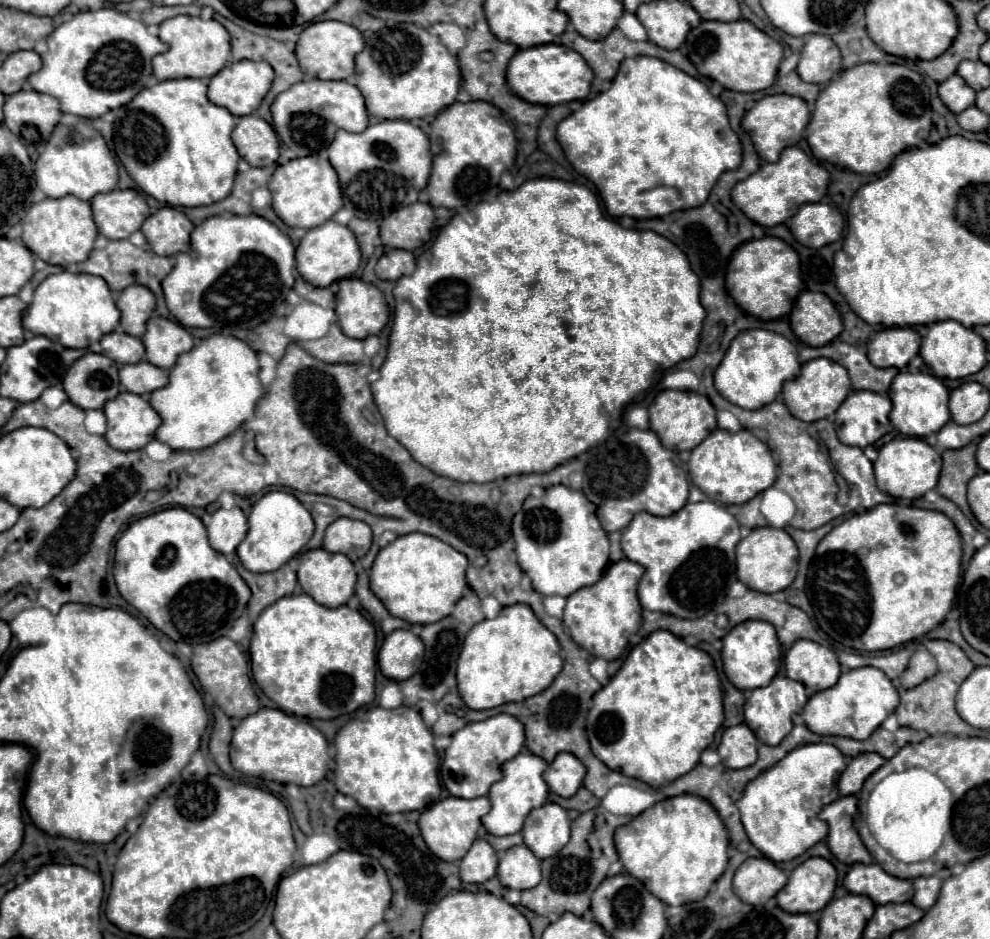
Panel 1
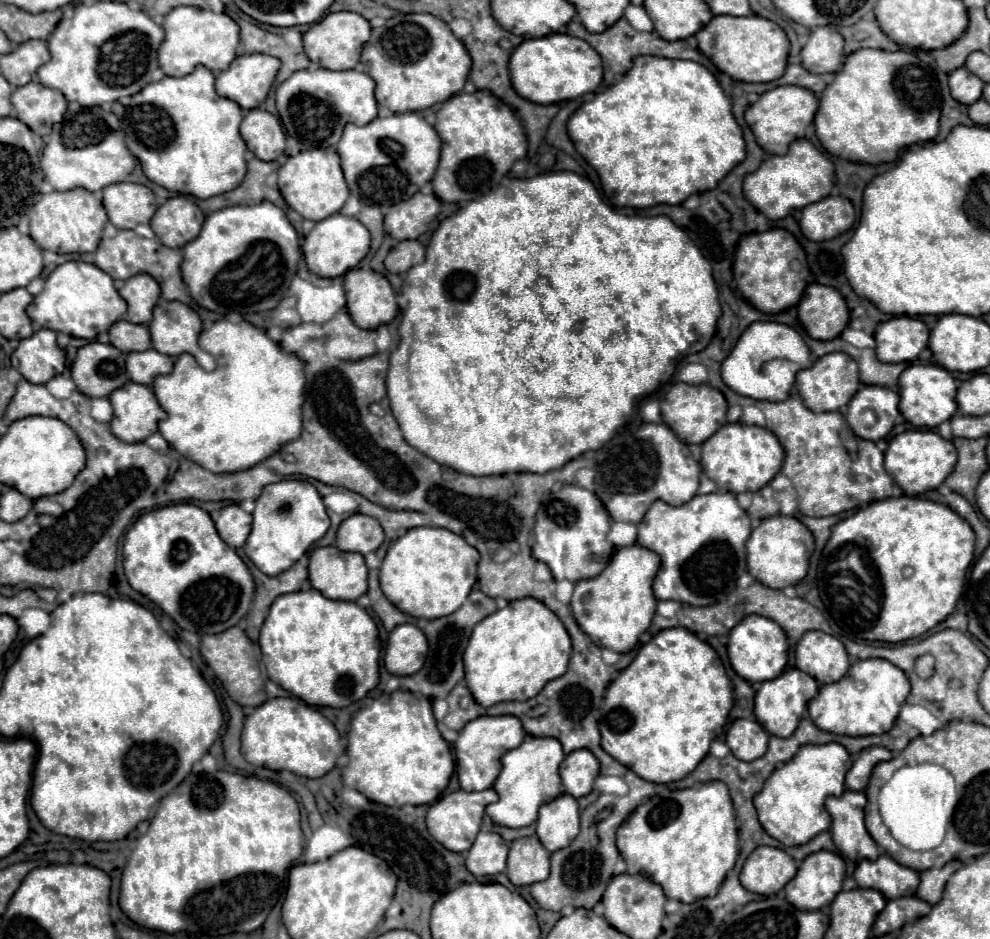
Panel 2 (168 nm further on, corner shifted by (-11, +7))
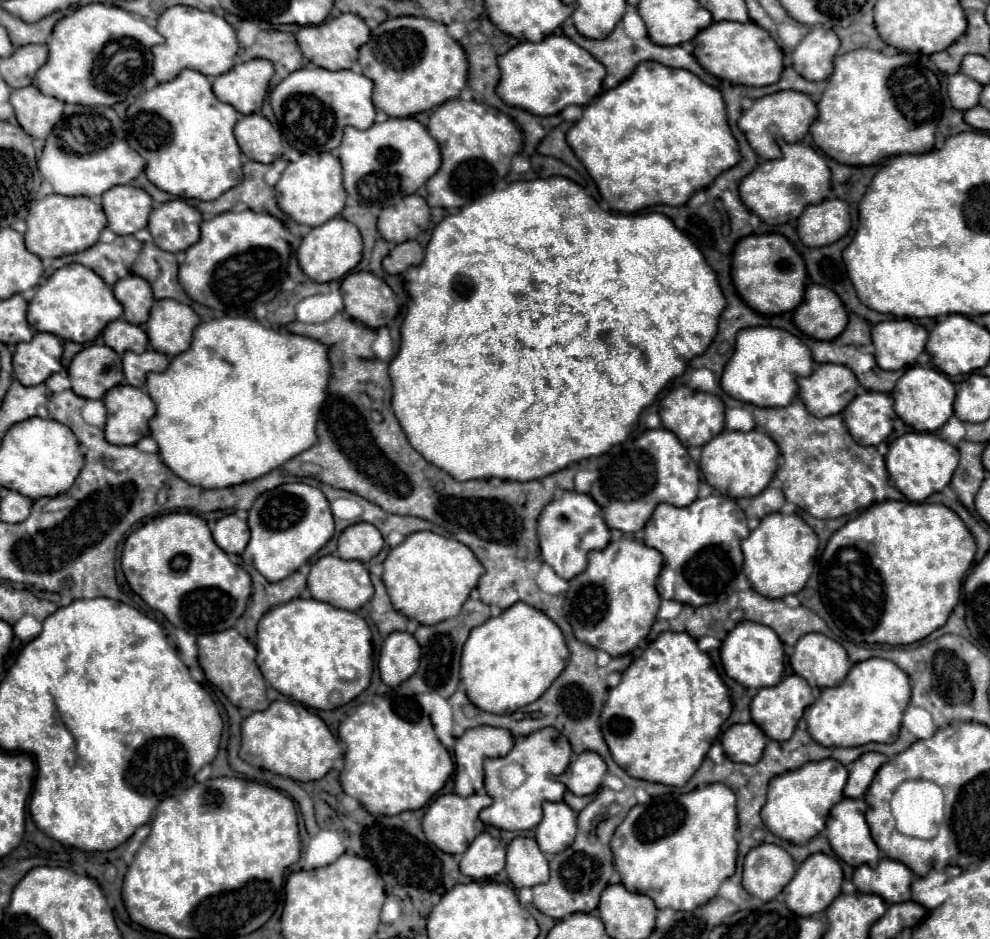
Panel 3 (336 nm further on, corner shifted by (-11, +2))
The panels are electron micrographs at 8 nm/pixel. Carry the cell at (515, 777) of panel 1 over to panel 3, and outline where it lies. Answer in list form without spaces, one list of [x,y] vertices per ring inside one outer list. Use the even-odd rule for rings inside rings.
[[[540,729],[526,737],[518,737],[514,749],[500,759],[488,759],[486,771],[486,793],[494,799],[494,805],[480,811],[480,819],[486,825],[494,825],[504,831],[532,829],[542,819],[544,801],[562,801],[566,785],[556,781],[572,759],[572,747],[558,729]]]

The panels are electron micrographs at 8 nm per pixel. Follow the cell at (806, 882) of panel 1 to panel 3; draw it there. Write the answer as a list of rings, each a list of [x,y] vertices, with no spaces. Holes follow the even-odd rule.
[[[824,853],[810,855],[796,871],[794,879],[784,887],[784,897],[788,909],[792,909],[800,917],[810,917],[820,911],[824,911],[838,895],[842,885],[842,867],[834,857],[828,857]]]

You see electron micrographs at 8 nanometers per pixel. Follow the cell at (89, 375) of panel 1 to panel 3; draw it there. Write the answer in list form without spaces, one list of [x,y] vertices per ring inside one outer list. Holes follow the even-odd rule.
[[[88,345],[76,353],[68,375],[72,391],[84,399],[102,399],[108,389],[124,381],[122,359],[106,345]]]

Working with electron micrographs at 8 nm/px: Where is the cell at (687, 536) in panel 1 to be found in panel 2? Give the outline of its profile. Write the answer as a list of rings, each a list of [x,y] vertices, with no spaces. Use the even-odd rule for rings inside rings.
[[[732,492],[698,494],[682,506],[656,500],[638,524],[638,544],[662,558],[652,586],[654,596],[690,606],[712,606],[720,602],[732,592],[738,576],[746,572],[744,544],[754,527]]]

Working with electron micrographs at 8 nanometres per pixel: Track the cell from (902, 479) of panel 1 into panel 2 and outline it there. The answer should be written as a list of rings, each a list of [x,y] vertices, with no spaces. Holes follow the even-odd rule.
[[[906,430],[890,440],[888,450],[884,452],[884,468],[904,490],[906,496],[924,494],[938,488],[956,466],[956,448],[950,440],[942,438],[932,430]]]

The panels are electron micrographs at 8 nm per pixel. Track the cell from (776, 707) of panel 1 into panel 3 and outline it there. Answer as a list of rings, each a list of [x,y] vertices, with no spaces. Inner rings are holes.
[[[790,675],[786,679],[782,679],[778,685],[774,687],[764,687],[758,691],[758,695],[752,699],[750,703],[750,711],[752,711],[752,721],[774,741],[788,741],[796,729],[796,723],[802,719],[804,709],[808,705],[814,703],[814,695],[812,689],[808,685],[808,681],[804,681],[804,677],[800,675]]]

